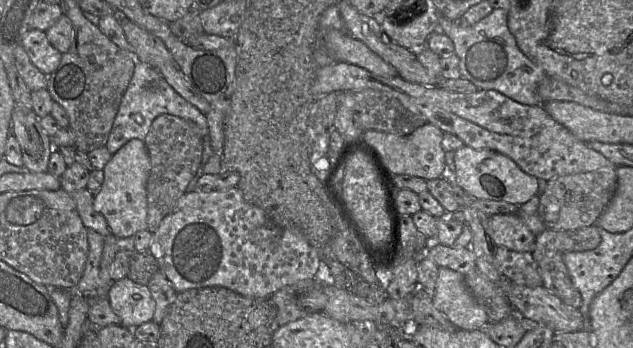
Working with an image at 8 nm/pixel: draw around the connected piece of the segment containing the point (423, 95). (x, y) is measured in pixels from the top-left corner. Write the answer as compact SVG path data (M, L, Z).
M336 62L318 68L311 94L321 97L332 92L364 89L378 90L398 99L410 111L422 115L427 123L437 126L444 133L456 135L469 147L502 153L524 172L538 179L548 181L559 176L614 166L555 121L544 105L520 104L496 90L459 93L440 86L409 82L400 76L377 75L353 64Z

